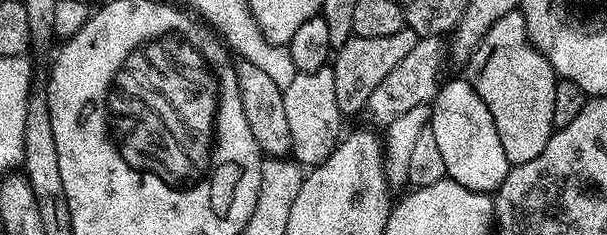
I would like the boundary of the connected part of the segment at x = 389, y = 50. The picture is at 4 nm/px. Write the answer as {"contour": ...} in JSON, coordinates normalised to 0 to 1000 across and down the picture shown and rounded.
{"contour":[[[666,119],[652,132],[652,149],[633,149],[626,166],[600,166],[598,157],[580,153],[567,200],[560,200],[547,243],[547,289],[554,319],[554,438],[567,489],[590,481],[605,460],[610,438],[613,387],[626,370],[626,353],[685,200],[689,179],[685,132]]]}

